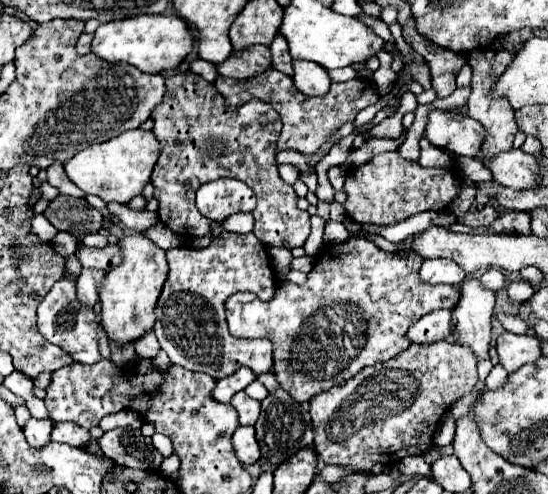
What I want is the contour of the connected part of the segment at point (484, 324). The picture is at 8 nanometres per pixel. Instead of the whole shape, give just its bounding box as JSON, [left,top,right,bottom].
[451,279,495,361]

